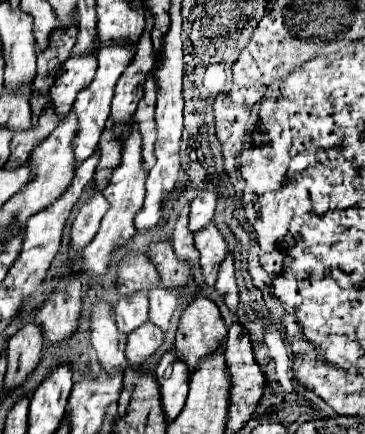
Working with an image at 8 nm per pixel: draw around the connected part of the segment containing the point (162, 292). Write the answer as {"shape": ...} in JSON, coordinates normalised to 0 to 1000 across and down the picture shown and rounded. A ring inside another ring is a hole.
{"shape":[[[414,664],[408,668],[408,737],[436,751],[447,765],[463,760],[474,714],[485,705],[485,673],[463,664]]]}

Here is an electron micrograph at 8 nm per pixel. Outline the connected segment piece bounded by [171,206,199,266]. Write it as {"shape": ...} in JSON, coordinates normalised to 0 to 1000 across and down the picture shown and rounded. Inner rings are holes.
{"shape":[[[518,475],[501,479],[496,502],[479,516],[468,562],[474,562],[474,576],[479,576],[485,594],[529,613],[534,604],[545,604],[545,581],[540,581],[540,571],[529,562],[529,544],[523,544],[523,535],[512,525],[512,512],[518,512]]]}

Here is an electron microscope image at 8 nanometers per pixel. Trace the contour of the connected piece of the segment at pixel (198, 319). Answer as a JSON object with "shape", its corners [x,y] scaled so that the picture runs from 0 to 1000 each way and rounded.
{"shape":[[[540,682],[507,710],[485,756],[485,825],[512,839],[523,862],[523,853],[534,853],[534,843],[567,825],[567,816],[584,816],[616,779],[622,756],[595,705],[562,682]]]}

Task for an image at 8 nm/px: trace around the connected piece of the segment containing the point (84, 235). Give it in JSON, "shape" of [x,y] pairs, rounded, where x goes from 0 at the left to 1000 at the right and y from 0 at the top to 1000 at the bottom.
{"shape":[[[255,442],[255,452],[216,479],[211,502],[200,512],[200,525],[195,525],[195,571],[200,576],[222,576],[260,548],[277,502],[288,498],[293,484],[299,484],[299,475],[293,475],[293,461],[282,456],[282,447]]]}

